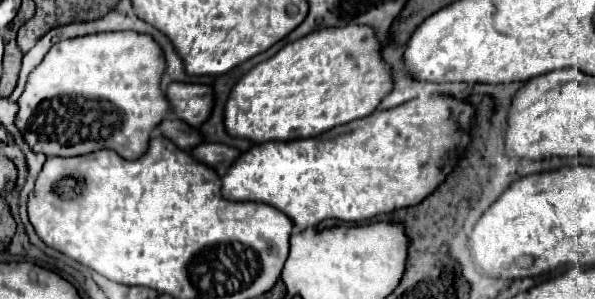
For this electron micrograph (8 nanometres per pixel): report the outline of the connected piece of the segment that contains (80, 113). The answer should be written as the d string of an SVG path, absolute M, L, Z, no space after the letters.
M101 32L65 40L53 46L39 68L31 72L25 92L19 98L17 126L33 152L43 152L47 156L81 156L109 148L127 160L135 160L147 152L153 128L159 126L171 110L161 88L163 74L165 54L149 34Z

